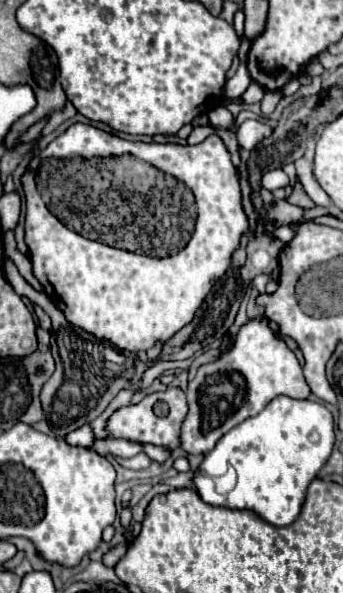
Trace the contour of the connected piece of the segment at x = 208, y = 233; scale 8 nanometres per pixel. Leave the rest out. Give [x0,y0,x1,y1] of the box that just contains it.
[23,123,249,351]

